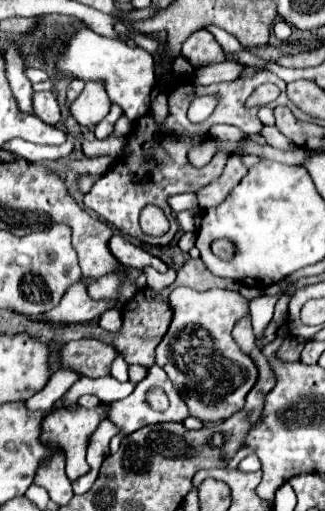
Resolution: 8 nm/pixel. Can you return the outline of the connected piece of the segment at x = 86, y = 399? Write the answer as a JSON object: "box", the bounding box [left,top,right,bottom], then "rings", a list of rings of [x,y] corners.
{"box":[41,395,105,480],"rings":[[[94,395],[81,397],[81,404],[73,404],[71,408],[61,408],[47,415],[42,421],[41,441],[50,447],[60,446],[67,454],[67,478],[75,480],[81,474],[87,472],[85,462],[85,450],[87,450],[87,438],[93,434],[93,430],[99,426],[101,416],[105,418],[105,406]]]}

